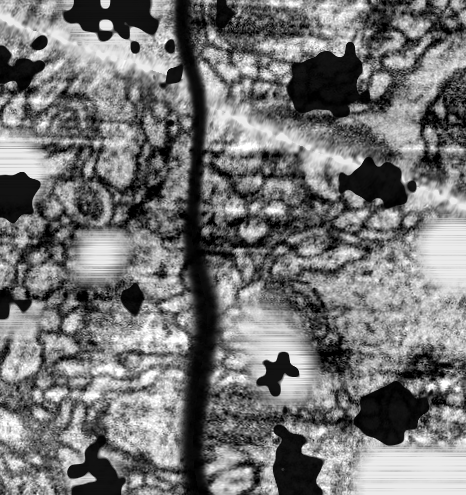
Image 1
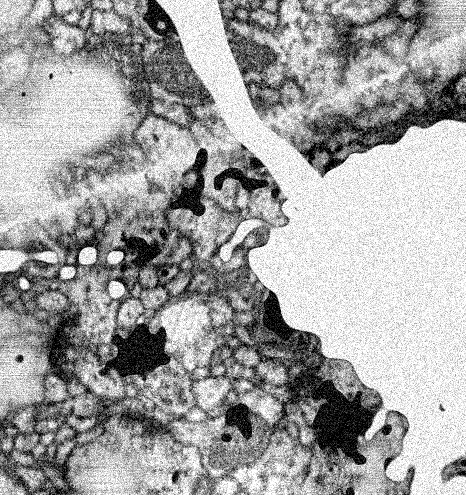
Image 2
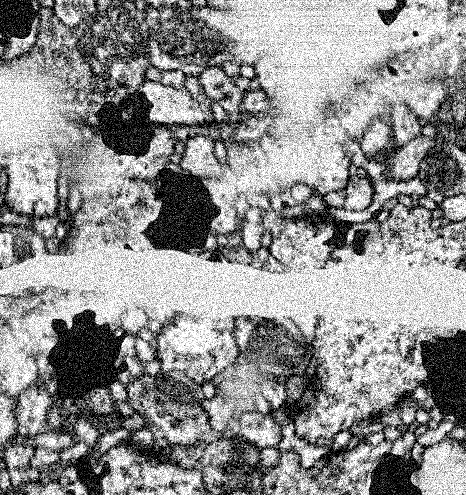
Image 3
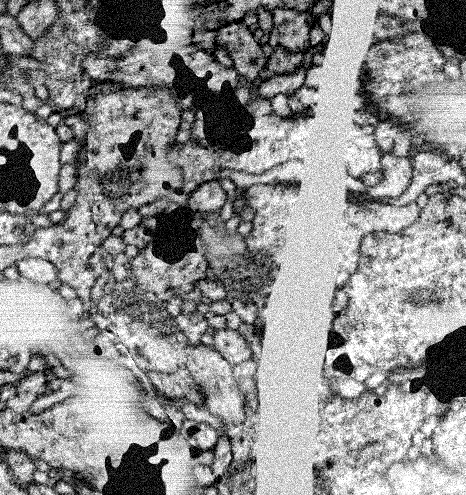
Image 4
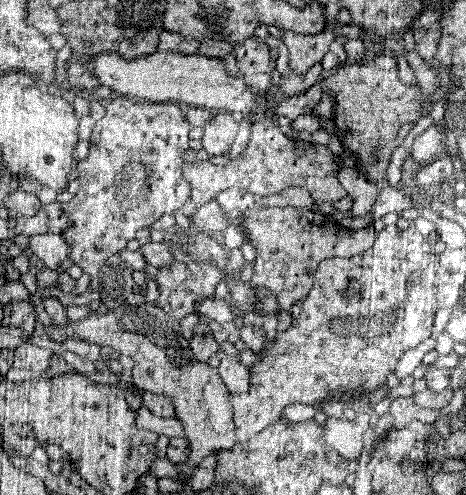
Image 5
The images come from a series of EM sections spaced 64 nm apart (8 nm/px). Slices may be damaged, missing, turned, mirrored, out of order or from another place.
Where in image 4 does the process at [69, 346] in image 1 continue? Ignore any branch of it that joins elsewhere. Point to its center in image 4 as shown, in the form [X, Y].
[14, 350]

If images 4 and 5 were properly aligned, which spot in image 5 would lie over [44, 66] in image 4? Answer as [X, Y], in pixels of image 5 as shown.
[64, 43]

